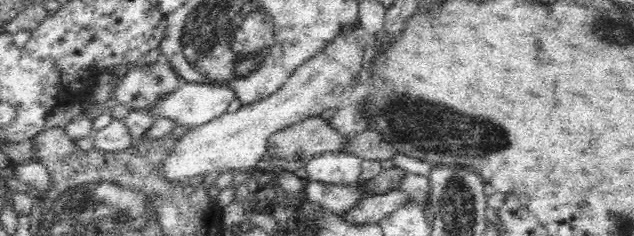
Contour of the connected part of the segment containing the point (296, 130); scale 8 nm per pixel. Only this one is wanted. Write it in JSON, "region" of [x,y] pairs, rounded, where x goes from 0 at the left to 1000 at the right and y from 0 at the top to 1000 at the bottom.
{"region":[[[492,496],[437,551],[421,602],[429,665],[453,682],[486,686],[511,640],[536,640],[549,619],[555,572],[539,564],[517,508]]]}

